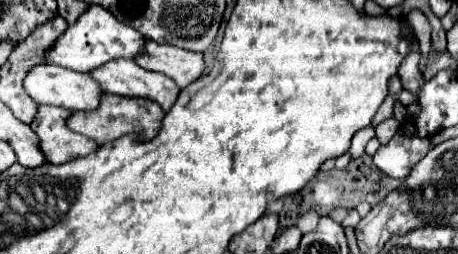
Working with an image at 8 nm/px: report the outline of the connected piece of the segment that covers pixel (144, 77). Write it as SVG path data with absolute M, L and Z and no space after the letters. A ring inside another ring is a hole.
M116 59L108 61L90 71L92 79L106 93L116 93L124 97L148 97L158 101L164 111L172 107L180 89L162 73L142 69L134 59Z

